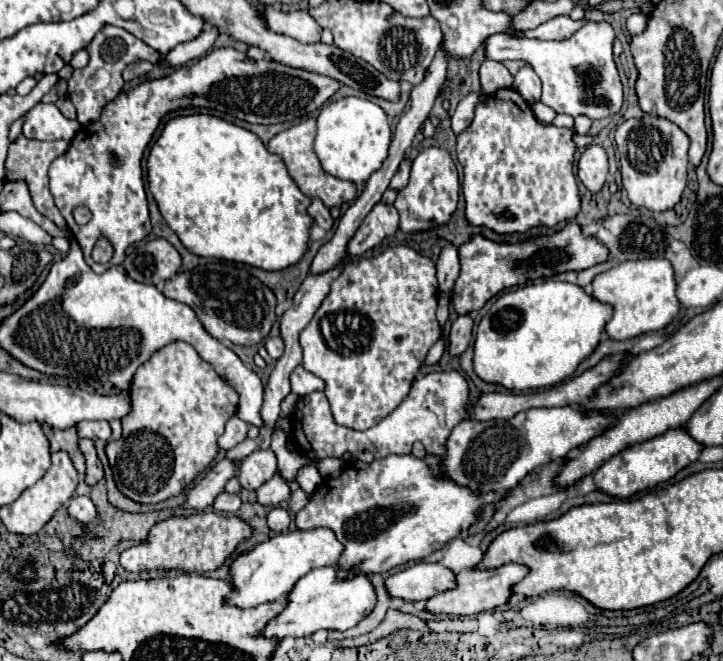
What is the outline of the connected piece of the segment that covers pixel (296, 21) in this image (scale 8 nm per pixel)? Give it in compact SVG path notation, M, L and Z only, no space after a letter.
M268 5L264 9L264 17L266 23L272 31L294 37L300 43L318 43L320 35L322 35L322 27L318 25L318 21L314 17L310 17L306 11L292 11L292 13L284 13L280 9L272 9L272 5Z

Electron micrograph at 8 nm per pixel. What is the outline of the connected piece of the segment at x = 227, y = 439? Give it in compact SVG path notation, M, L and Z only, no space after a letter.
M236 415L230 417L230 421L226 423L226 431L224 435L218 437L218 447L220 449L232 449L234 445L238 445L240 441L246 439L248 433L248 423L244 423L242 419L238 419Z

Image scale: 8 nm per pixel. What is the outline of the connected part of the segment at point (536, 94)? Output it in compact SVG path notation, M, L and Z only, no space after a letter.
M524 65L518 75L514 77L514 89L530 103L538 103L540 99L540 79L536 77L534 69L530 65Z

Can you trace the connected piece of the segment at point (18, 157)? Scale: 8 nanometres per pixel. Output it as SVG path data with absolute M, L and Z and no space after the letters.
M20 137L16 143L10 145L8 159L6 159L6 177L8 179L22 179L22 181L26 181L36 209L42 215L46 215L48 219L52 219L58 227L66 227L66 221L62 219L60 211L56 209L56 205L52 201L52 195L50 195L50 189L48 189L48 165L56 157L60 157L66 149L68 149L68 141L62 141L62 139L60 141L38 141L38 139Z

